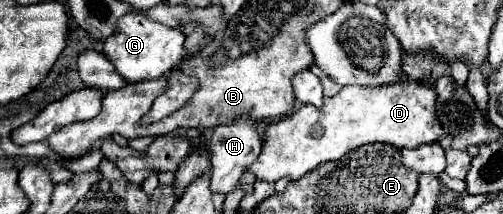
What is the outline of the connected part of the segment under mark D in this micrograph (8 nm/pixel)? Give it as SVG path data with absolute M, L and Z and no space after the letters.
M401 81L389 87L343 87L335 97L325 97L321 109L303 105L293 115L267 125L263 149L249 167L257 181L273 183L281 177L301 179L321 163L337 161L345 153L367 143L389 143L397 149L413 149L445 137L435 119L435 89L415 81Z

